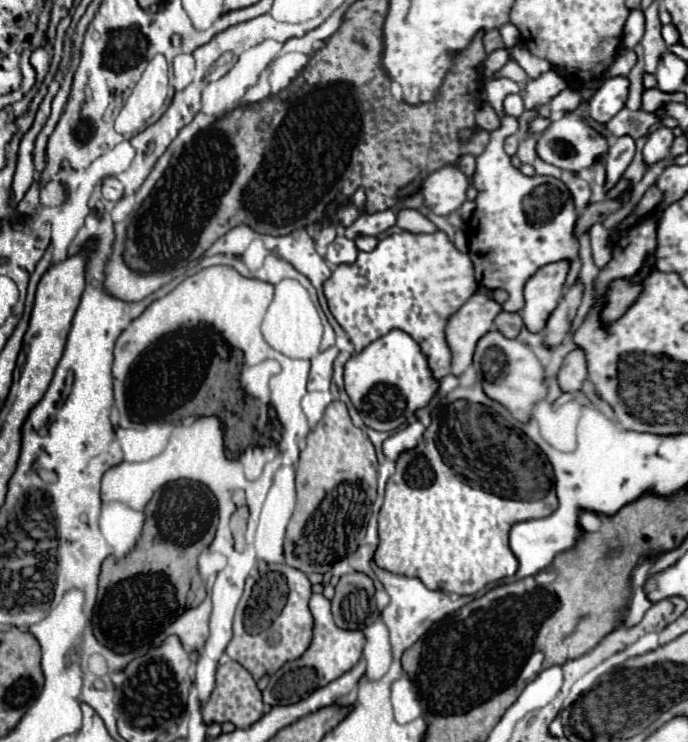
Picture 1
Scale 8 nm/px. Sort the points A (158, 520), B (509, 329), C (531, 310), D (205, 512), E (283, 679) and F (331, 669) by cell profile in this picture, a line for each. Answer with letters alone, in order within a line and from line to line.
A D
B
C
E F

